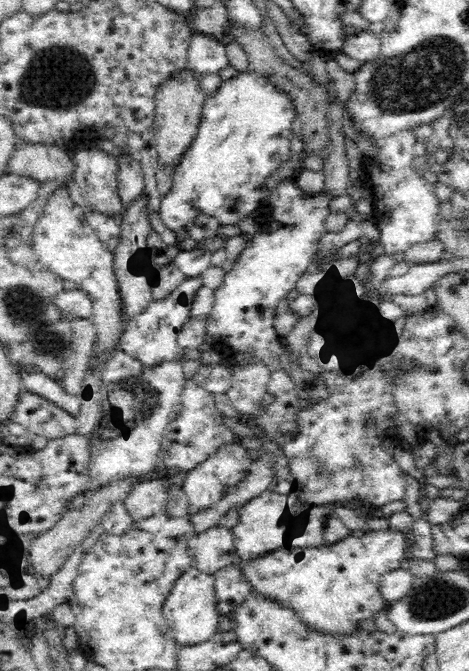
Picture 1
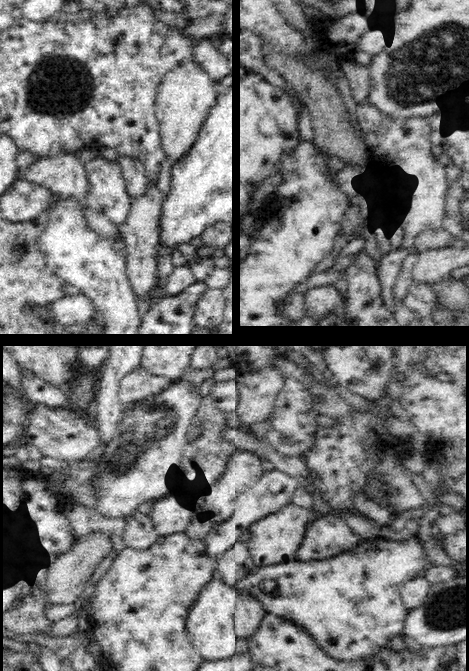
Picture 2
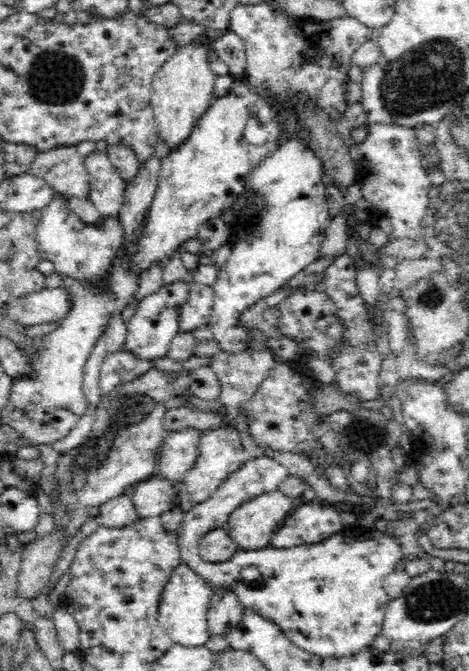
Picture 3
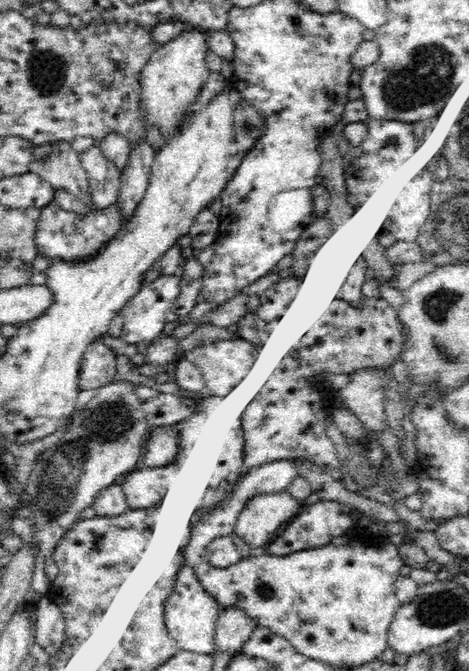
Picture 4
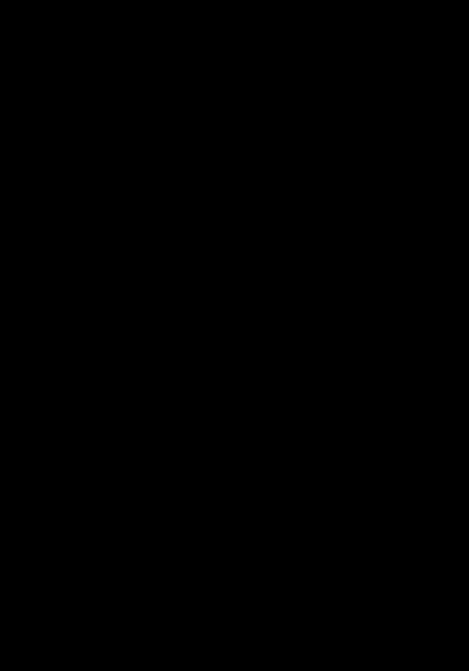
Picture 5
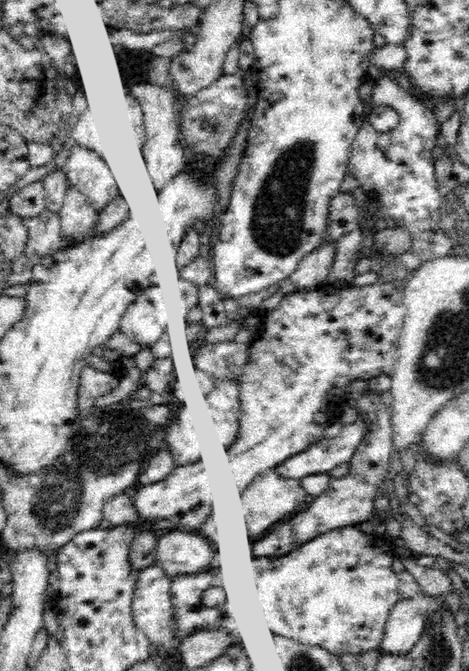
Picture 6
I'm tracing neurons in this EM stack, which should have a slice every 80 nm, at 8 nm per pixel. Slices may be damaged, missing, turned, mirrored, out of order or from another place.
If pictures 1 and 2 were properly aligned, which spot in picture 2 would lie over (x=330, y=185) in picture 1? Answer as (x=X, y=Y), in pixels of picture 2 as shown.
(x=345, y=176)

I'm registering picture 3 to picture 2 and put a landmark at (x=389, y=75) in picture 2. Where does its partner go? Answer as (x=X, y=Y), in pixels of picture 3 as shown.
(x=378, y=85)

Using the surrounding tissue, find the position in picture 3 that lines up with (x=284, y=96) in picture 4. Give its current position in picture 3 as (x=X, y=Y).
(x=288, y=99)

